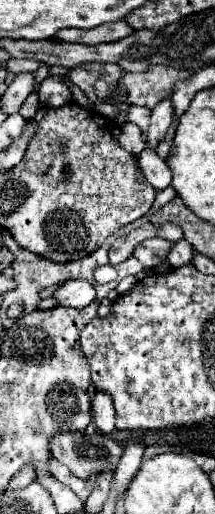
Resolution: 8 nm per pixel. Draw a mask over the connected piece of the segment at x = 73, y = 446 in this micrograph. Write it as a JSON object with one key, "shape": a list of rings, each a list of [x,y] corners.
{"shape":[[[56,433],[52,437],[50,449],[52,457],[66,465],[72,471],[72,475],[80,479],[88,479],[92,473],[100,473],[106,467],[106,463],[116,467],[122,457],[122,447],[102,433]]]}

